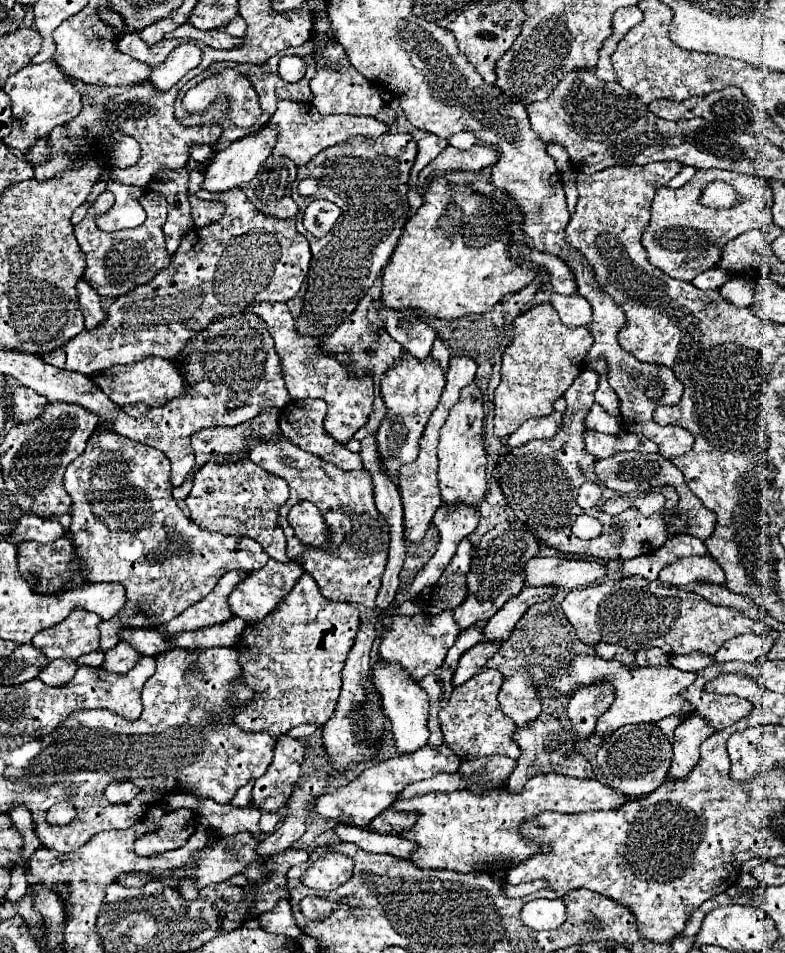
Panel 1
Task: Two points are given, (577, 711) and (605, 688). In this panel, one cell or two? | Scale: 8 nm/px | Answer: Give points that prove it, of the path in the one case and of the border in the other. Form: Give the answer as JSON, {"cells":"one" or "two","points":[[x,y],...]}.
{"cells":"one","points":[[576,710]]}

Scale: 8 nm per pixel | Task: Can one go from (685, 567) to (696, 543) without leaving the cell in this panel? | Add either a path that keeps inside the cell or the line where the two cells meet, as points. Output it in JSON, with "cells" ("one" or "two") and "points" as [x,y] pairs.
{"cells":"two","points":[[660,572],[666,566],[673,564],[677,559],[680,558],[690,556],[710,557]]}

